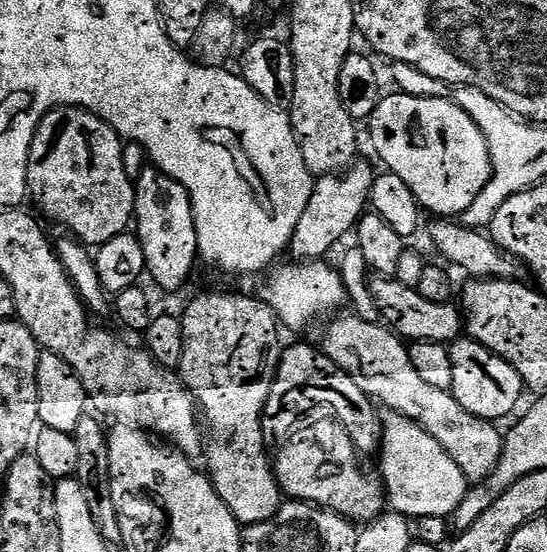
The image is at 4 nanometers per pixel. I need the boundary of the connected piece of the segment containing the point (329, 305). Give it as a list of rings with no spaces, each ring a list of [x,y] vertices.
[[[307,261],[302,265],[295,265],[299,267],[283,267],[268,281],[265,302],[278,315],[284,328],[292,327],[293,330],[299,331],[302,327],[317,322],[322,315],[330,316],[338,312],[338,307],[348,302],[347,290],[340,272],[336,268],[334,271],[333,268],[326,267],[325,264],[323,261]]]

